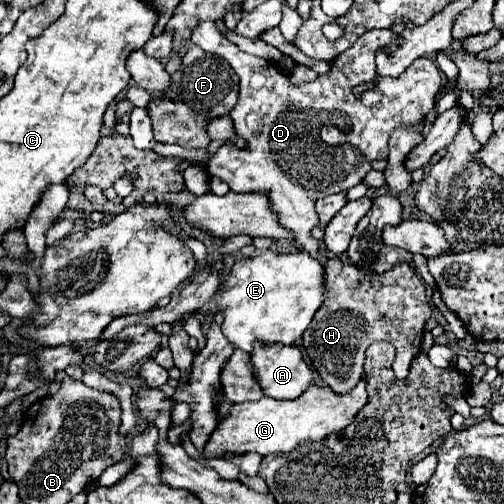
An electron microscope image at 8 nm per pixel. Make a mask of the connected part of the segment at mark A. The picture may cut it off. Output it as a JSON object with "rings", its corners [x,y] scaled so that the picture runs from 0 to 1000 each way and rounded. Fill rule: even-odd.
{"rings":[[[508,679],[496,714],[500,714],[500,722],[512,734],[512,754],[520,762],[524,782],[536,786],[536,790],[544,790],[544,794],[583,794],[611,766],[623,762],[619,734],[603,718],[599,698],[587,687],[520,687],[516,679]]]}

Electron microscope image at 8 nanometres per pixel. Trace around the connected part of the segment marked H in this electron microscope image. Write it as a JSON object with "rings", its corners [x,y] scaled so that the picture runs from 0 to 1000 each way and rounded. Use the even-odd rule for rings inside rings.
{"rings":[[[663,508],[647,528],[647,560],[655,563],[647,571],[647,595],[599,667],[611,710],[647,766],[671,782],[694,778],[722,746],[722,702],[730,687],[750,675],[782,683],[782,738],[786,746],[810,746],[817,714],[833,702],[841,643],[857,623],[841,556],[821,540],[821,528],[786,524],[762,544],[726,544]]]}

